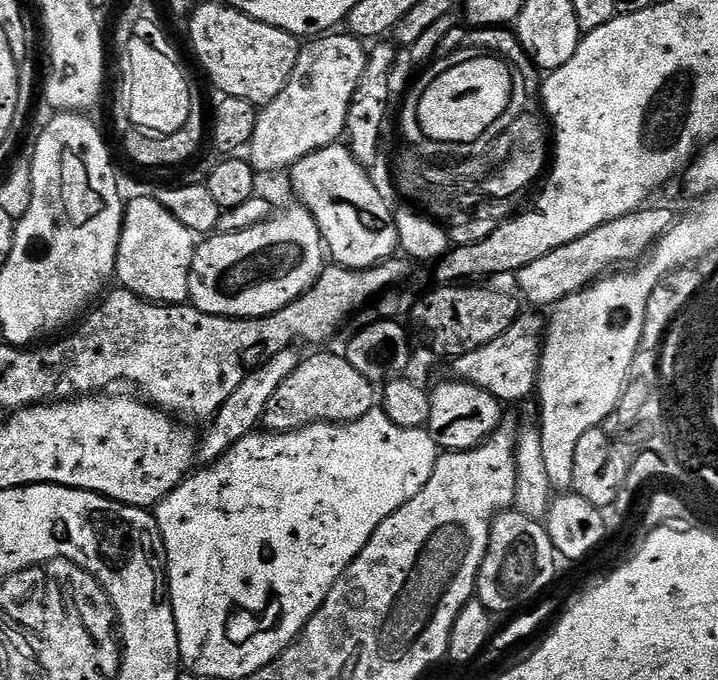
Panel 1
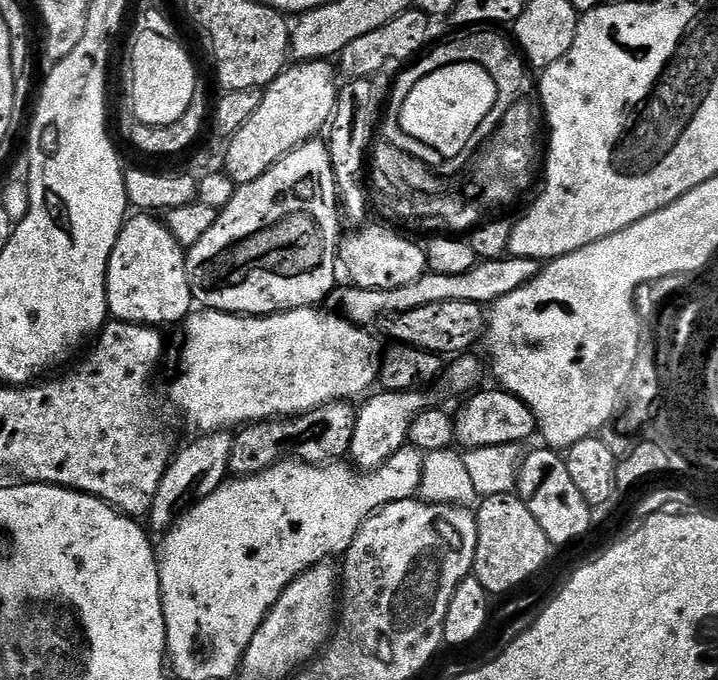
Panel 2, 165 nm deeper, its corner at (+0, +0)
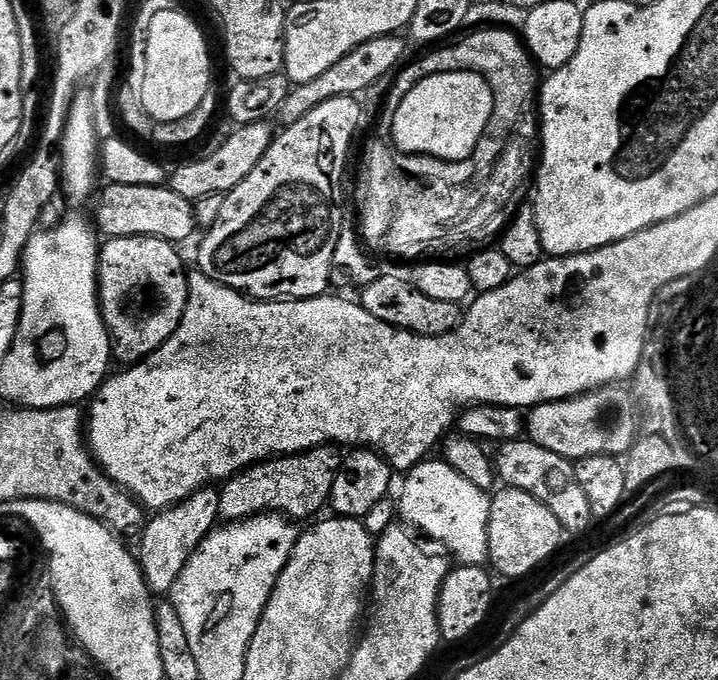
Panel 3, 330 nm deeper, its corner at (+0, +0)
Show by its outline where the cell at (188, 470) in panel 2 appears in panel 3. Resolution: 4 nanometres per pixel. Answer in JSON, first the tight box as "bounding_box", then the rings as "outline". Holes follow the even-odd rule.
{"bounding_box":[138,487,220,594],"outline":[[[215,487],[199,488],[190,498],[178,502],[172,508],[166,508],[155,513],[156,516],[145,523],[139,537],[140,552],[138,559],[144,581],[148,583],[148,591],[153,594],[171,593],[174,582],[178,582],[178,574],[190,562],[194,550],[203,542],[220,520],[218,502],[220,492]]]}

